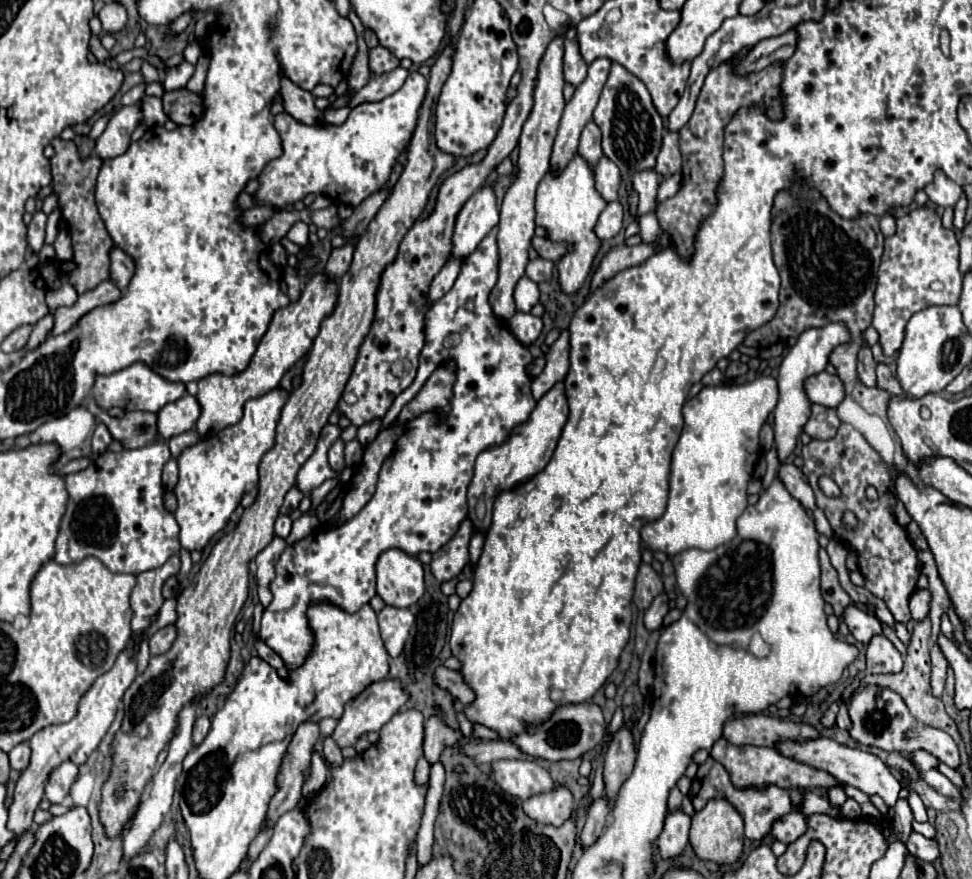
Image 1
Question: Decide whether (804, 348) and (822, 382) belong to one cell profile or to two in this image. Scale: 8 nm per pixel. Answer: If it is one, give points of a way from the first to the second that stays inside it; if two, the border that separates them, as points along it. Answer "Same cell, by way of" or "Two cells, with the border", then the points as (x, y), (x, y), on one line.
Two cells, with the border (811, 403), (810, 400), (807, 399), (806, 391), (804, 390), (804, 382), (806, 381), (807, 377), (813, 376), (818, 372), (825, 371)

